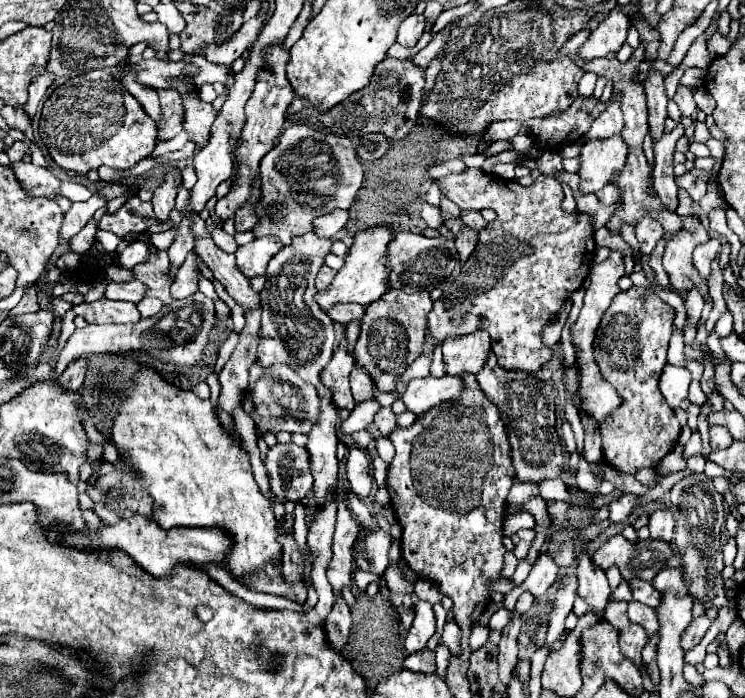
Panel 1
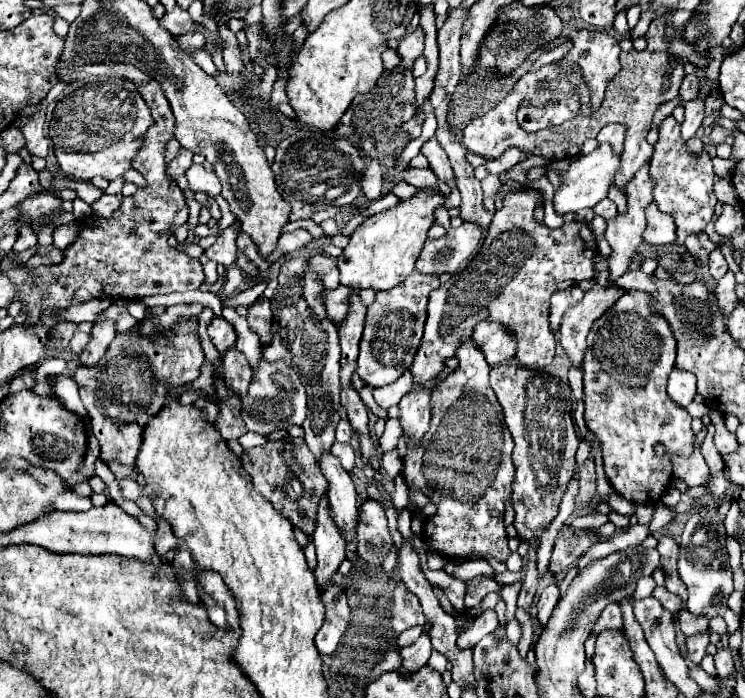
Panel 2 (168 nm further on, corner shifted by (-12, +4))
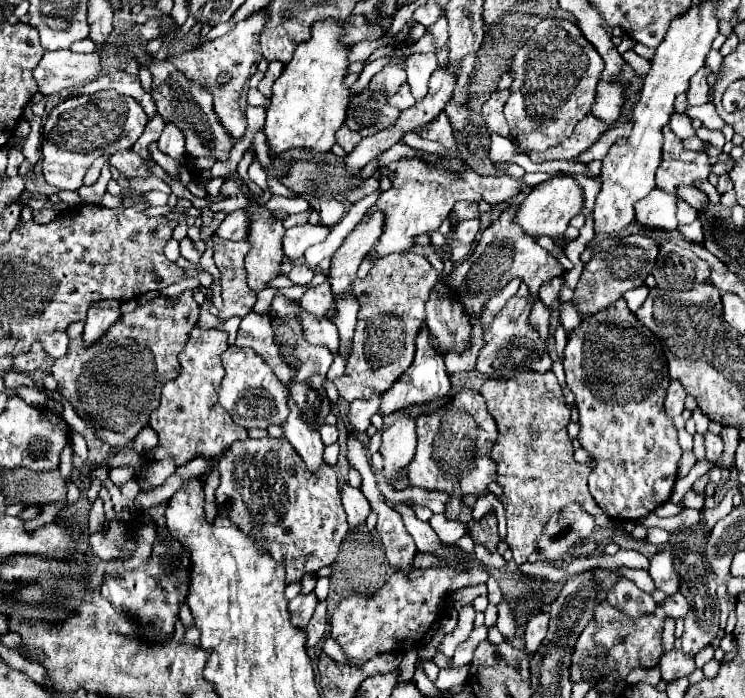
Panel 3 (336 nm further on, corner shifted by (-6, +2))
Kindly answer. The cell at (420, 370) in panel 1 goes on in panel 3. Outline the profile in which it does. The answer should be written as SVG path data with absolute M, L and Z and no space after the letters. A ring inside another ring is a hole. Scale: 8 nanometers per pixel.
M376 394L370 400L354 400L348 412L350 428L354 432L364 432L370 426L370 416L380 410L380 404L382 404L382 394Z

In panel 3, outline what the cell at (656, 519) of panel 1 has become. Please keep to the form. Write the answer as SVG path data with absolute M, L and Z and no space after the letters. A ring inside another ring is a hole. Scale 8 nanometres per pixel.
M660 550L650 558L650 570L648 574L652 576L654 584L658 590L666 592L668 596L676 594L680 590L680 576L674 570L672 564L672 552L670 550Z

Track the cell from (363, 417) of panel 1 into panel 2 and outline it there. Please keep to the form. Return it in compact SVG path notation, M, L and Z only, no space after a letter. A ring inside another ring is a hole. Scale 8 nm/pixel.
M340 420L338 422L338 428L336 428L336 440L338 442L350 442L350 438L352 438L352 426L350 426L350 422L348 420Z

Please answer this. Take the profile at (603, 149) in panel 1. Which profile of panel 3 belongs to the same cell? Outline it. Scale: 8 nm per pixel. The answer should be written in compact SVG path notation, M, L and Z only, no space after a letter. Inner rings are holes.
M556 174L550 180L546 180L546 182L532 188L528 198L520 204L520 210L516 214L516 222L532 238L542 236L542 234L550 236L550 238L556 238L556 236L566 232L568 220L572 216L580 214L582 208L584 208L584 190L578 184L578 180L570 174Z

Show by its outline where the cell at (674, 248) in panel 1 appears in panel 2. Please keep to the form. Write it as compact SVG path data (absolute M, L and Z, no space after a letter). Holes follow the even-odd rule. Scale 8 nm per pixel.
M668 116L658 128L660 138L654 144L654 154L650 160L652 178L656 180L654 200L658 208L670 214L678 228L678 242L684 242L688 234L700 234L712 220L716 196L714 196L714 168L706 152L690 152L680 136L680 124Z

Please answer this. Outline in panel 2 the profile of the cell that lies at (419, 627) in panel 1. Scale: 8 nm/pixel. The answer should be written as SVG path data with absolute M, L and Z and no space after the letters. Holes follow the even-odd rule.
M422 634L412 646L406 646L400 650L400 656L402 656L402 666L398 672L416 672L420 670L422 666L426 666L428 658L430 658L430 652L432 652L432 644L428 640L426 634Z

